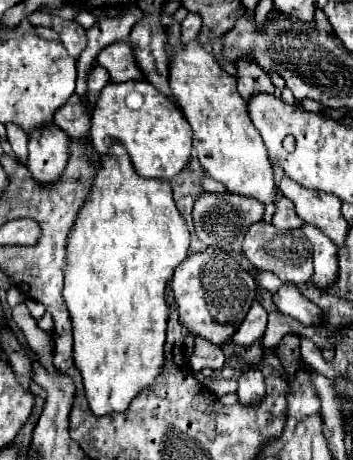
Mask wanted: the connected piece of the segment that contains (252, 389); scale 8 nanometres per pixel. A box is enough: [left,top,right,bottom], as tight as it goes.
[238,364,264,404]

